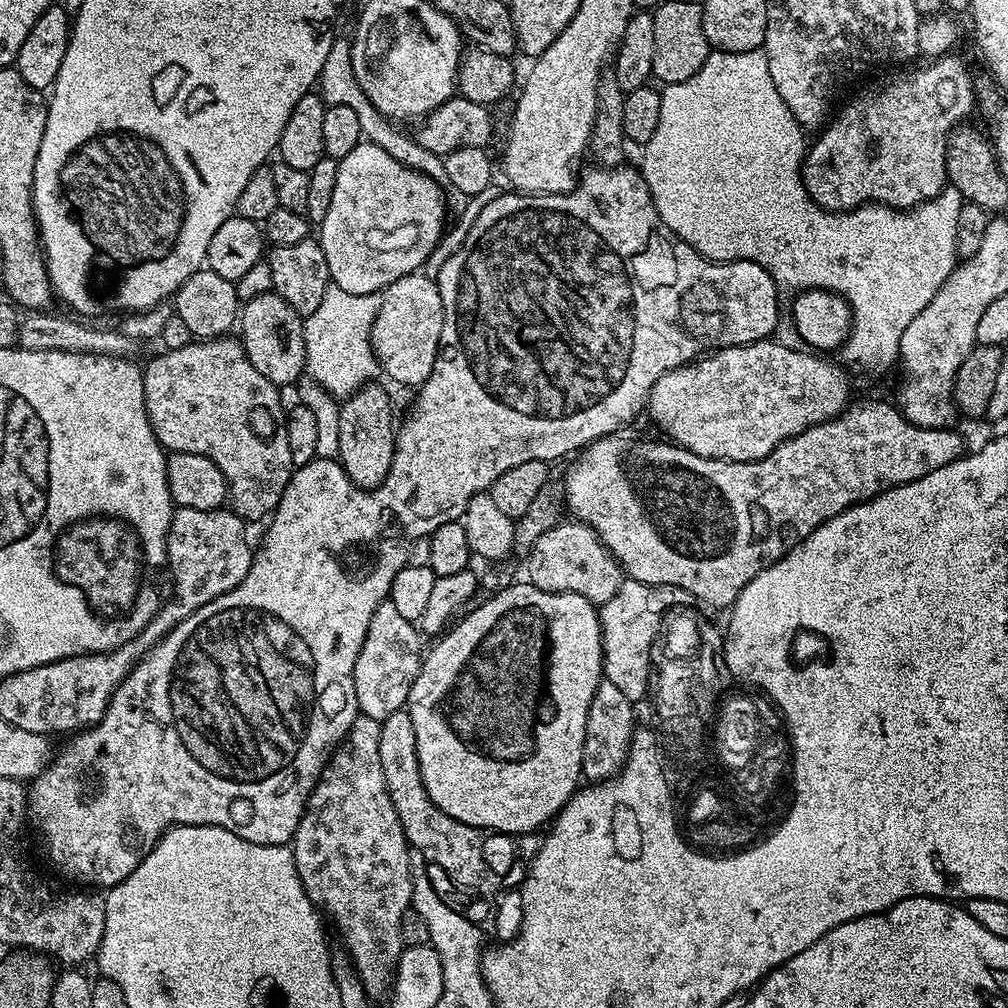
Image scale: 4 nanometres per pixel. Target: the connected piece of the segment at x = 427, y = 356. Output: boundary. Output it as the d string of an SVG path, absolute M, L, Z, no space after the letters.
M423 271L411 272L409 276L398 278L398 282L389 284L380 297L380 309L372 323L372 349L380 362L383 375L397 380L400 384L413 384L419 386L426 382L430 370L434 370L436 355L440 349L442 338L442 294L438 294L438 286L431 275L424 276Z

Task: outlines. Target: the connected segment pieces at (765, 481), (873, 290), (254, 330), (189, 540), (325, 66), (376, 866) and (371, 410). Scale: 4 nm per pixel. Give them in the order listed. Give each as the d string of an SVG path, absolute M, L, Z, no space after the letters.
M864 400L861 404L849 403L848 407L834 419L802 430L802 434L782 442L773 452L766 454L766 458L750 462L702 458L698 454L671 442L659 444L656 440L631 440L630 437L624 436L625 434L613 434L603 436L602 439L595 440L594 443L587 444L586 447L580 449L578 455L573 459L577 460L569 466L568 473L564 476L564 504L568 507L568 512L572 515L569 517L573 521L588 524L593 528L600 541L606 546L608 553L620 563L621 569L631 579L647 584L678 586L689 592L693 601L699 602L701 600L702 603L709 604L712 608L728 610L738 598L738 594L742 594L744 587L759 572L764 568L769 568L775 560L781 560L790 549L803 542L815 528L822 526L822 522L842 514L842 510L846 510L850 506L871 500L873 496L878 496L886 490L897 488L906 482L914 482L918 478L930 474L930 470L938 470L938 466L946 466L965 455L966 447L964 448L963 438L952 431L951 427L919 428L911 424L901 414L895 403L889 402L887 404L884 400Z
M709 51L706 62L686 82L667 85L660 92L662 98L662 115L658 118L658 130L654 130L650 142L643 145L644 157L638 163L638 170L644 175L646 186L650 190L650 198L654 198L654 206L658 214L662 214L662 222L678 234L682 242L689 244L698 254L702 254L707 260L727 262L729 260L749 260L758 266L762 266L774 278L777 289L796 288L795 290L807 290L809 288L822 288L825 292L836 292L850 306L852 311L852 334L844 341L839 349L839 359L845 365L857 364L868 372L880 372L886 364L895 365L900 354L900 339L902 330L910 326L912 319L917 316L938 294L942 282L956 269L958 257L956 255L956 239L958 238L958 210L965 204L965 199L957 188L945 186L940 193L927 200L925 204L916 204L912 208L897 210L887 208L879 202L869 202L852 208L849 212L827 212L819 208L810 198L810 194L804 185L802 165L806 155L806 140L804 144L805 129L790 114L786 102L782 102L782 94L774 90L774 78L770 78L770 66L763 51L755 52L717 52Z
M271 291L243 301L238 313L238 339L246 350L246 358L262 378L270 378L278 386L295 385L305 375L306 342L304 317L300 316L278 293Z
M177 507L172 513L168 531L167 567L172 567L172 584L176 587L176 597L161 603L152 622L145 626L136 637L135 647L147 650L167 636L170 629L178 626L194 610L206 606L214 598L234 590L252 565L254 548L246 542L245 520L227 507L214 510L194 510Z
M333 39L330 54L326 54L326 62L322 62L322 70L318 81L318 95L325 105L333 104L334 106L352 108L362 126L362 134L367 143L386 150L386 154L390 154L392 158L398 158L398 162L402 162L407 168L412 168L415 172L420 172L421 175L428 177L432 181L440 182L445 179L444 157L426 150L426 146L419 144L415 135L403 136L396 129L399 127L388 117L382 115L370 102L370 98L366 98L366 94L362 94L362 86L358 86L358 78L354 78L352 46L347 39Z
M356 715L347 736L322 770L320 781L314 786L298 822L298 830L290 841L298 878L306 894L325 917L332 916L337 934L344 936L350 963L372 998L389 991L400 953L406 947L401 934L402 914L406 914L412 902L410 849L406 834L398 822L398 814L394 814L394 802L390 802L390 794L386 790L386 778L382 774L382 761L378 755L381 735L380 721Z
M369 382L367 384L364 384L358 389L356 392L351 392L350 395L339 405L340 407L340 417L339 417L339 455L338 459L341 464L343 464L344 469L346 470L346 474L349 476L349 478L352 479L354 483L358 485L360 488L366 488L366 489L374 489L379 486L383 482L383 480L386 478L386 474L390 470L390 466L392 465L392 459L394 458L394 454L396 453L396 429L397 425L394 423L392 424L392 400L390 397L388 397L388 392L386 389L383 388L382 385L380 385L380 382Z

